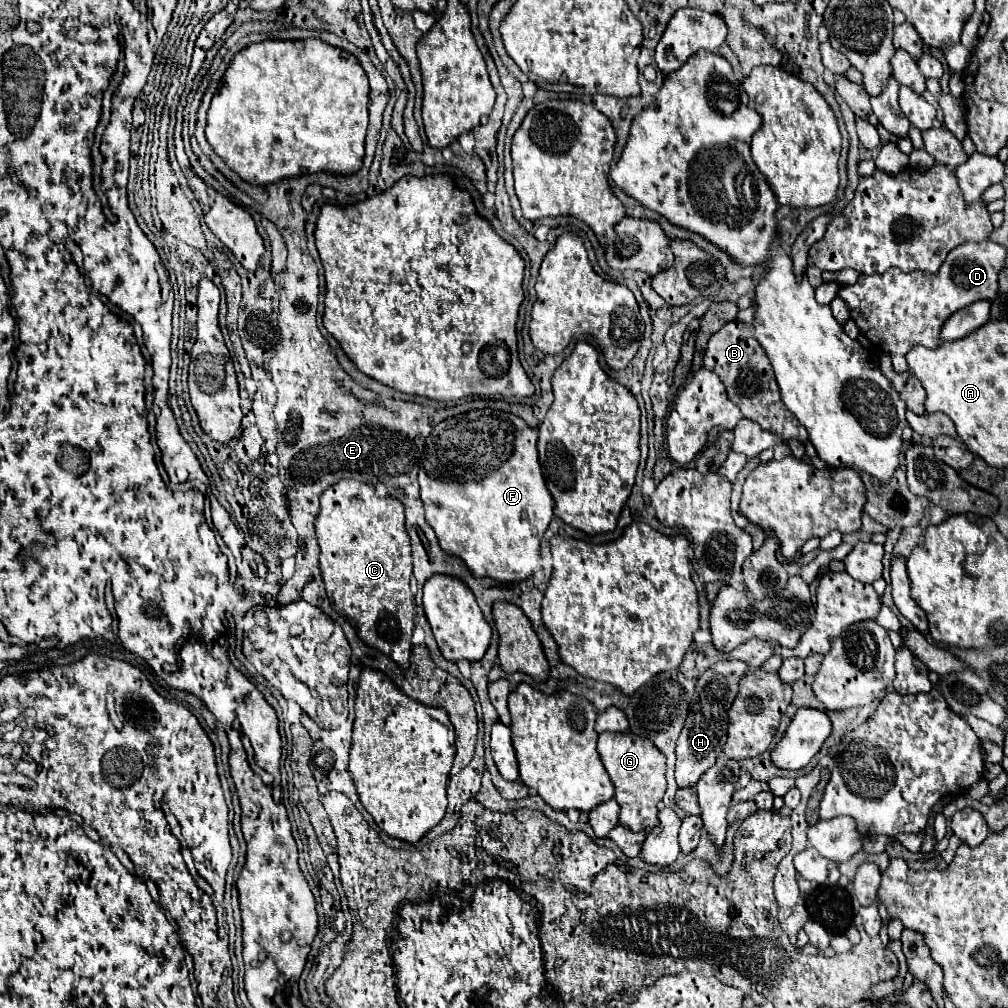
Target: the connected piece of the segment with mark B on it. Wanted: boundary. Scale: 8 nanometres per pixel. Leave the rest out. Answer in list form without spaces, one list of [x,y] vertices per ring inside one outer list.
[[[730,321],[728,325],[724,325],[724,329],[720,329],[720,333],[714,333],[714,337],[708,341],[708,347],[704,353],[704,367],[708,367],[710,371],[714,371],[720,377],[720,381],[726,387],[728,399],[740,407],[740,411],[746,419],[752,419],[762,429],[776,433],[784,443],[788,443],[790,439],[796,439],[800,443],[808,441],[806,429],[784,407],[772,365],[770,365],[768,357],[764,355],[764,351],[760,349],[758,341],[754,341],[750,325]]]

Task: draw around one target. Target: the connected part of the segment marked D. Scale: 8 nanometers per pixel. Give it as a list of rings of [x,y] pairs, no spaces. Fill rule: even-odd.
[[[964,243],[948,253],[936,275],[920,271],[902,273],[900,269],[890,269],[882,275],[860,275],[856,285],[840,289],[840,297],[848,303],[850,317],[870,343],[892,355],[896,371],[906,371],[906,353],[914,345],[936,349],[940,345],[940,329],[954,311],[974,301],[996,297],[998,273],[1004,269],[1004,261],[1006,249],[998,243]]]

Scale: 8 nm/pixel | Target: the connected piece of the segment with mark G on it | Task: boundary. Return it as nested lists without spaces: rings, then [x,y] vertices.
[[[602,733],[598,737],[598,753],[616,787],[614,799],[620,805],[620,825],[632,831],[650,831],[658,825],[658,803],[666,791],[666,757],[656,745],[634,733]]]

